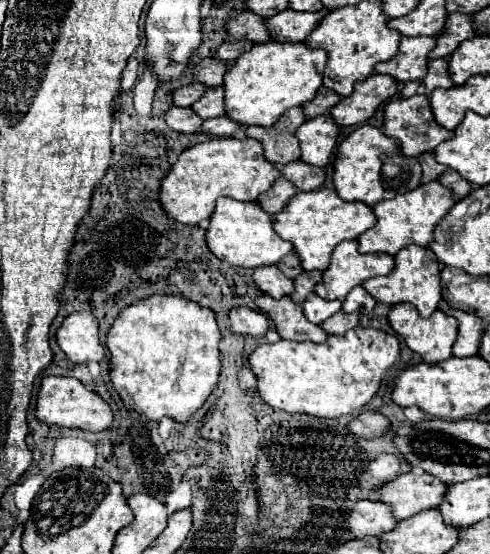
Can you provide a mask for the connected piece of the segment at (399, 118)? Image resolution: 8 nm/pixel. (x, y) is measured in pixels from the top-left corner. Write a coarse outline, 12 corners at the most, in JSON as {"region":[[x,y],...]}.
{"region":[[427,95],[385,107],[385,133],[419,157],[453,137],[435,121]]}

